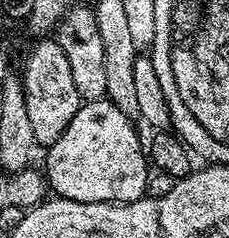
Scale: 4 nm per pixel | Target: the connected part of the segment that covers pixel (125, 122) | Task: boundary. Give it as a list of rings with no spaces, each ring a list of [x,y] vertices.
[[[108,98],[84,102],[77,117],[69,121],[69,129],[65,129],[61,137],[57,137],[54,145],[46,148],[45,178],[50,190],[58,198],[86,203],[132,203],[144,198],[147,195],[149,178],[149,155],[145,150],[144,140],[143,143],[139,140],[139,135],[131,123],[134,123],[132,116],[117,109],[117,105],[113,105]]]

